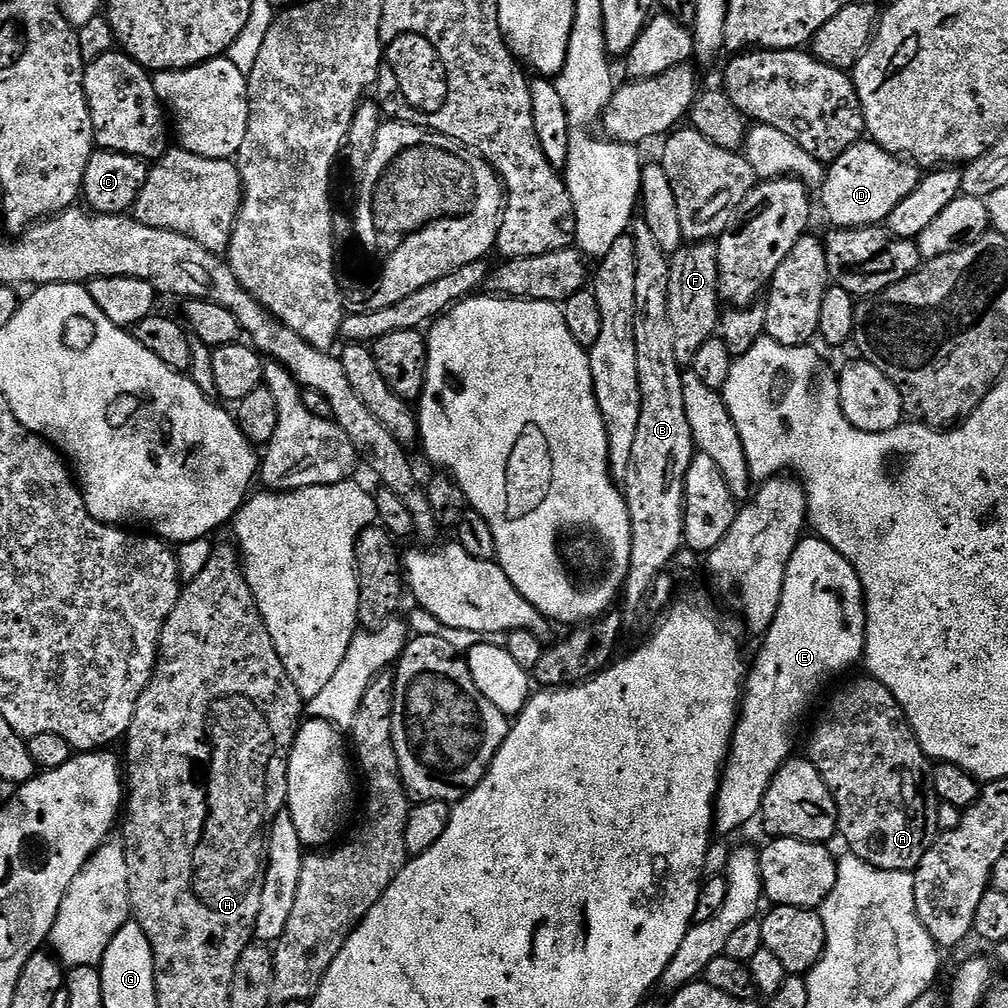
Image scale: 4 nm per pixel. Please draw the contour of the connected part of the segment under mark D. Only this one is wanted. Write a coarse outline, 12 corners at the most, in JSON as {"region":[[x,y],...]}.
{"region":[[861,142],[818,188],[833,229],[880,226],[917,165]]}

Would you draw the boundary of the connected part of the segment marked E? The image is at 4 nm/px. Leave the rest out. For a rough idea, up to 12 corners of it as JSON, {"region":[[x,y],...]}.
{"region":[[819,538],[790,558],[746,672],[714,828],[759,817],[792,728],[859,665],[854,566]]}

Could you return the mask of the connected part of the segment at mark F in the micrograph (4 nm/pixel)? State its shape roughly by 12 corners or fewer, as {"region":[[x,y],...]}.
{"region":[[692,242],[670,256],[674,358],[691,366],[717,335],[718,250]]}

